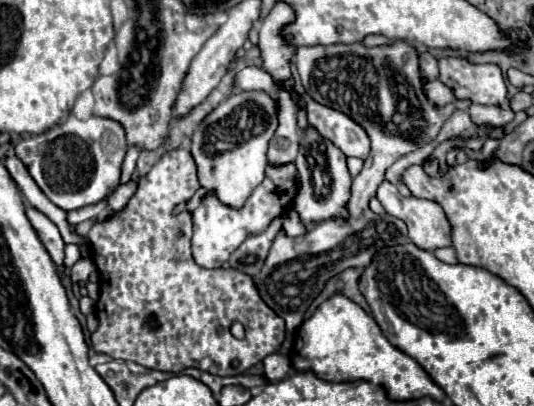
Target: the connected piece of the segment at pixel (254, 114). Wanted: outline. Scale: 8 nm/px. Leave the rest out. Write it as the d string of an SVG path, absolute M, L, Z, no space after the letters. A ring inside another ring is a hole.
M253 90L231 94L229 100L223 100L193 134L191 156L197 166L199 184L217 196L221 204L229 208L241 208L251 196L253 188L261 184L267 168L267 142L277 128L277 108L275 98Z

